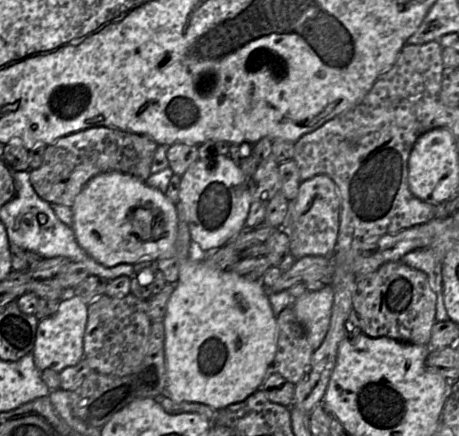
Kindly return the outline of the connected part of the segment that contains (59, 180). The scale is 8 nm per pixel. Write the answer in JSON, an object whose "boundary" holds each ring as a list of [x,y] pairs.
{"boundary":[[[108,127],[87,129],[61,137],[53,144],[48,145],[41,166],[29,171],[30,182],[39,197],[48,203],[72,207],[78,194],[89,180],[96,175],[117,171],[146,181],[152,174],[151,166],[157,148],[158,143],[147,136]]]}

